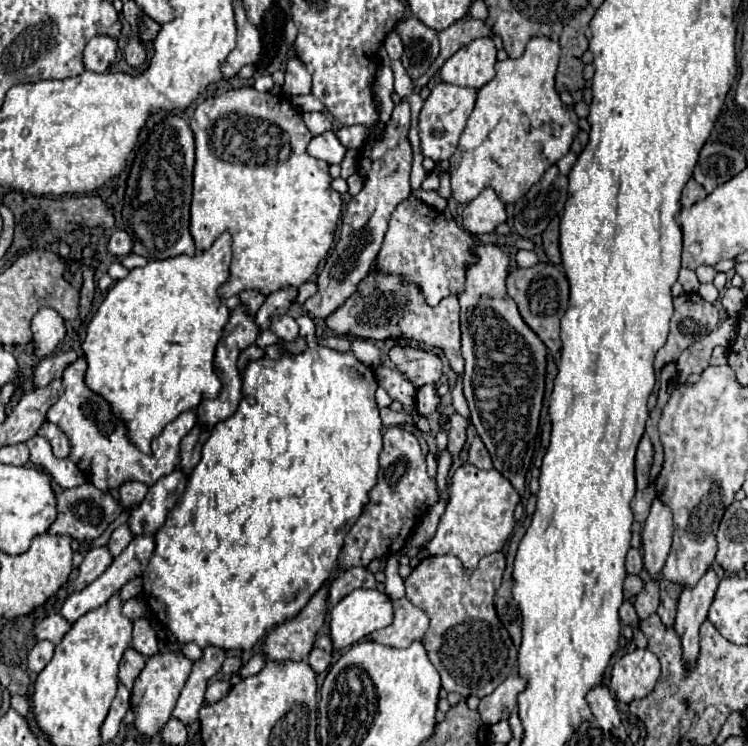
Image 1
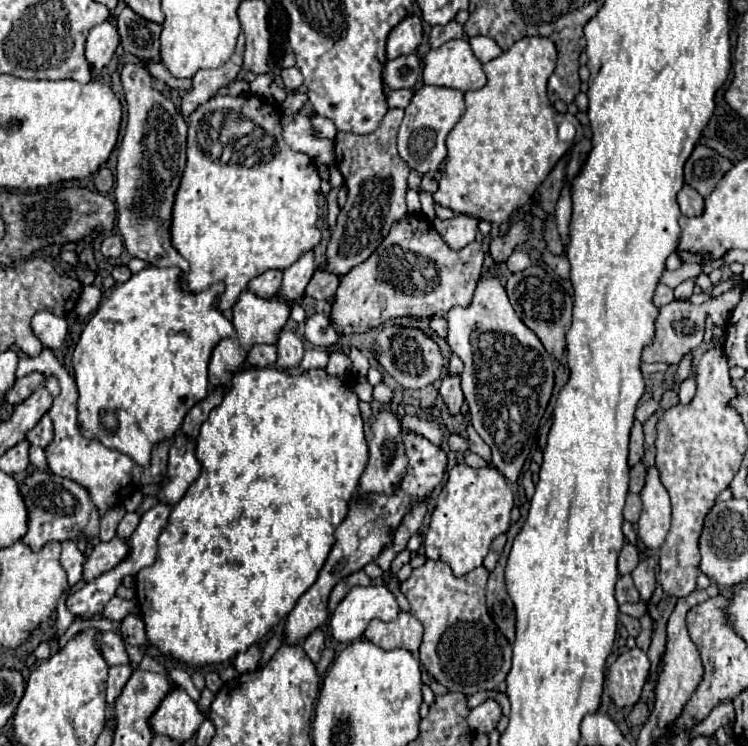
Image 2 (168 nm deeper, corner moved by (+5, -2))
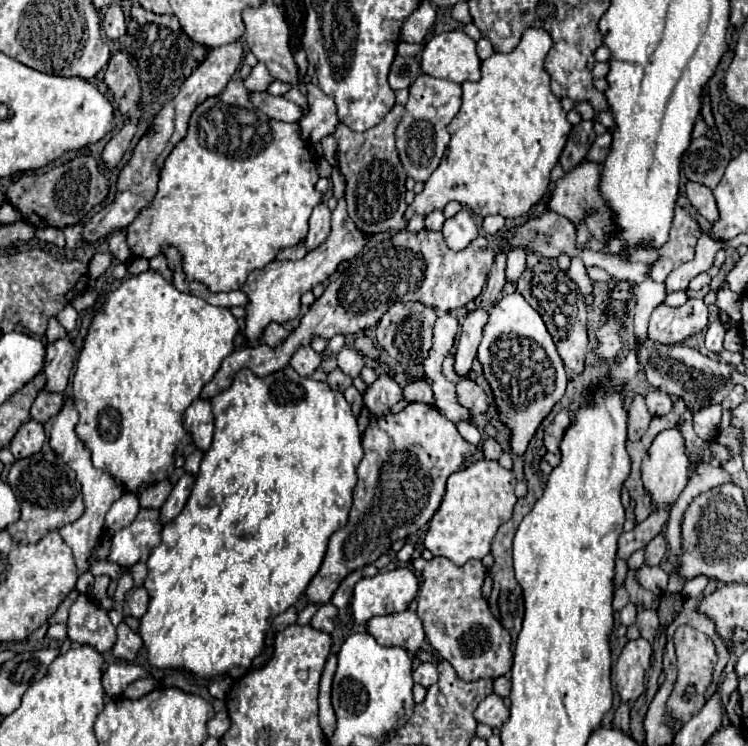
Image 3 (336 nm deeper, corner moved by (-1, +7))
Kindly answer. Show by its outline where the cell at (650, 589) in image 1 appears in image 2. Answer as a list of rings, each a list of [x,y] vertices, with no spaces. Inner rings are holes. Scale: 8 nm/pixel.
[[[647,557],[643,563],[639,563],[633,573],[631,573],[639,593],[641,593],[641,599],[643,601],[649,601],[653,591],[655,591],[655,585],[657,585],[657,575],[655,575],[655,559],[653,557]]]

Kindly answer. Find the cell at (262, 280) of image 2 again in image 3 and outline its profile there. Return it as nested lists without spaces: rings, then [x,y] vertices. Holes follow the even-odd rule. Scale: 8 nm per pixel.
[[[301,242],[301,244],[295,246],[295,248],[281,250],[281,252],[277,254],[277,260],[301,260],[305,254],[307,254],[307,250],[305,250],[305,246],[303,246],[303,242]]]

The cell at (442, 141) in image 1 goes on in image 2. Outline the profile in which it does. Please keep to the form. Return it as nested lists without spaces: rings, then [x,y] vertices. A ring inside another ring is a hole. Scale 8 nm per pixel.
[[[423,85],[415,91],[411,103],[405,107],[405,117],[397,133],[397,149],[399,157],[409,165],[411,171],[417,171],[423,177],[429,171],[435,171],[441,161],[447,157],[445,139],[449,131],[457,125],[457,121],[465,113],[463,93],[449,87],[431,87]]]

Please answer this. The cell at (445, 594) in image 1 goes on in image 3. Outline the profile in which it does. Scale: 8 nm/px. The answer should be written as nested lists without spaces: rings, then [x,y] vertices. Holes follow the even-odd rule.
[[[419,558],[413,562],[413,570],[421,580],[417,614],[423,620],[431,648],[467,682],[505,676],[513,664],[511,636],[491,614],[489,604],[481,594],[487,574],[483,562],[469,560],[465,566],[455,566],[449,558]]]

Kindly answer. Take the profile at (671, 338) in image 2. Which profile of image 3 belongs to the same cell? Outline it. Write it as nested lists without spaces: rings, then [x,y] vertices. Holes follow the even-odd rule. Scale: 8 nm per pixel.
[[[689,298],[683,306],[677,306],[677,308],[661,304],[651,314],[649,338],[655,342],[661,342],[661,344],[681,344],[685,338],[695,336],[707,328],[707,316],[709,316],[709,312],[707,312],[707,304],[703,300]]]

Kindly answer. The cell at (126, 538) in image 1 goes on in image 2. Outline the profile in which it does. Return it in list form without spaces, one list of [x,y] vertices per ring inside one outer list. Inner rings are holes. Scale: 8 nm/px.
[[[133,511],[133,513],[125,513],[125,517],[123,517],[123,519],[121,519],[121,523],[119,523],[117,535],[121,535],[123,539],[129,539],[129,537],[133,535],[133,531],[137,529],[139,519],[141,519],[141,515],[139,515],[137,511]]]

